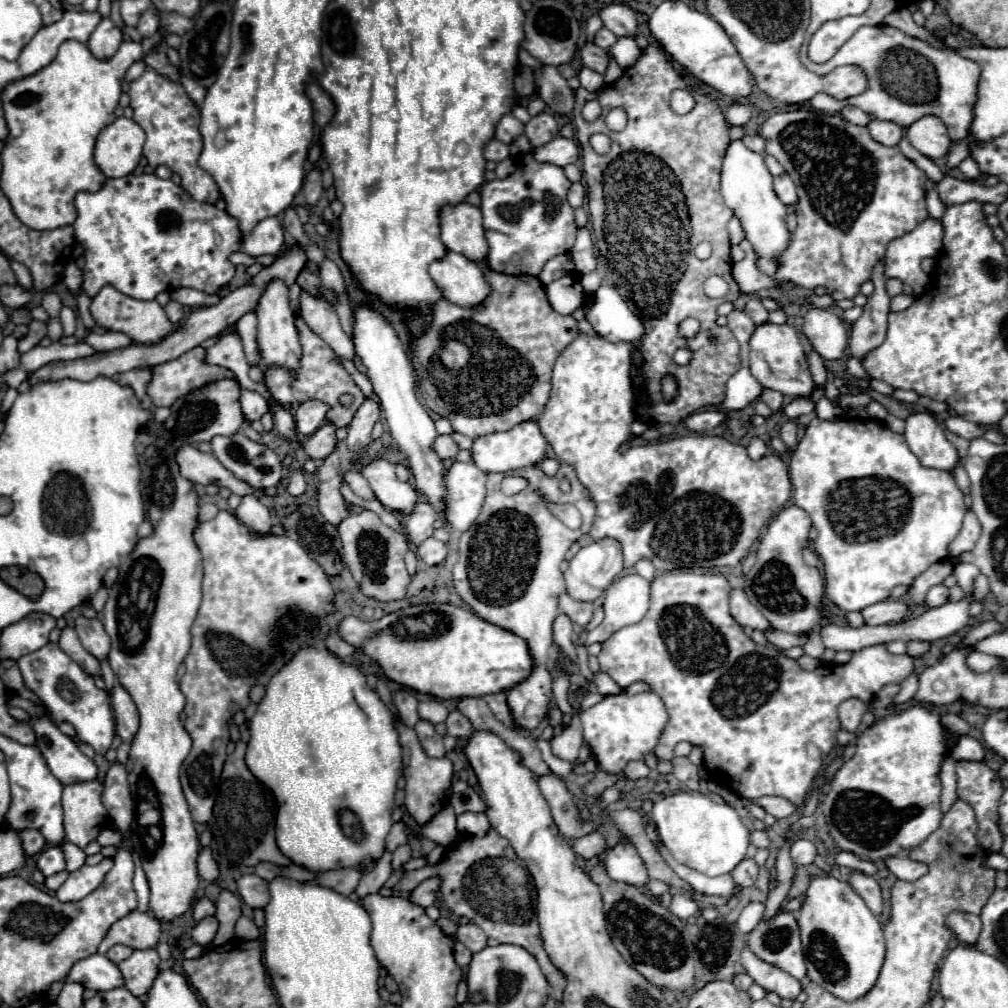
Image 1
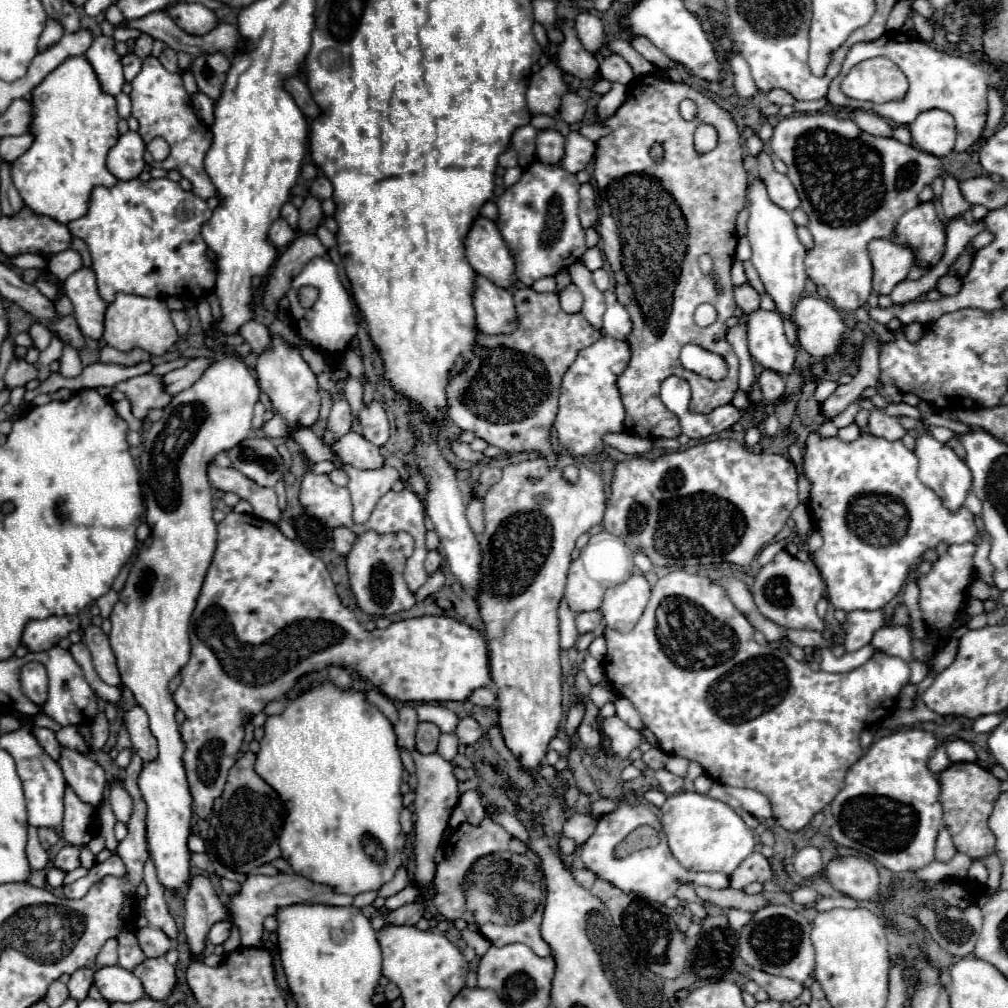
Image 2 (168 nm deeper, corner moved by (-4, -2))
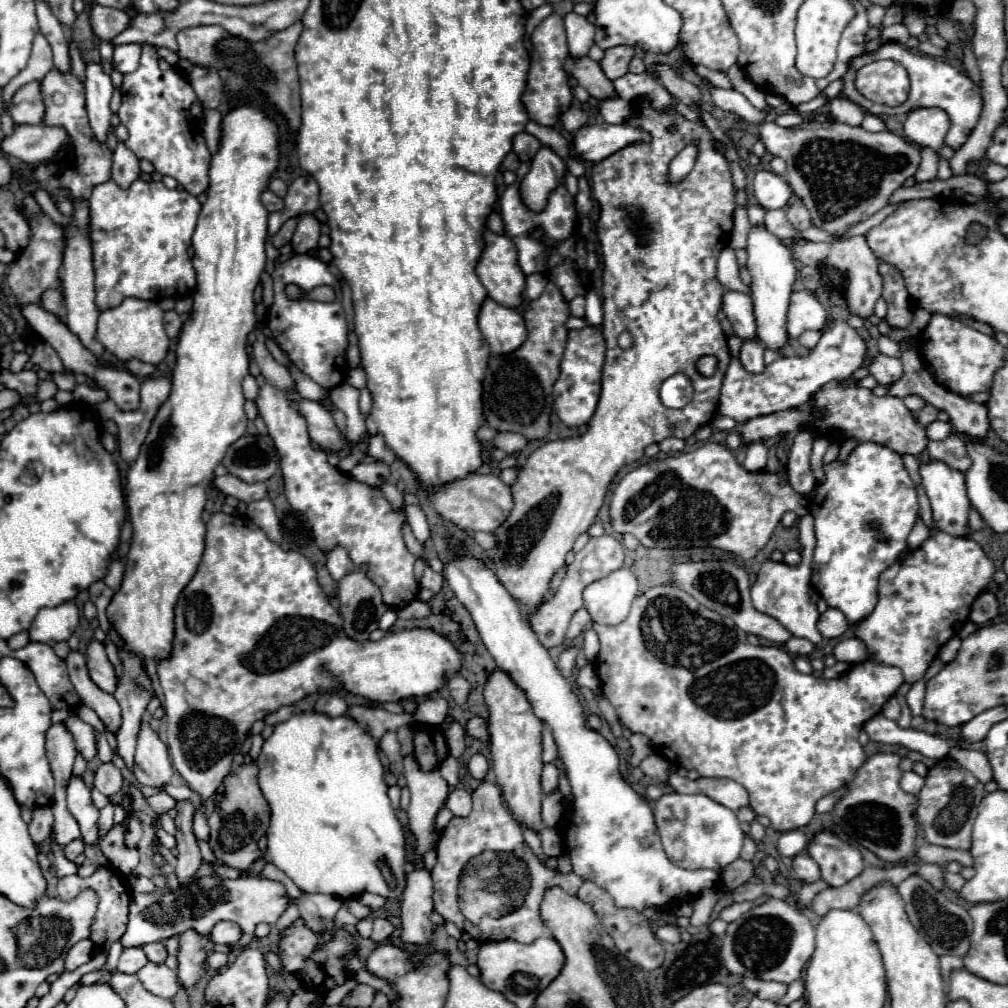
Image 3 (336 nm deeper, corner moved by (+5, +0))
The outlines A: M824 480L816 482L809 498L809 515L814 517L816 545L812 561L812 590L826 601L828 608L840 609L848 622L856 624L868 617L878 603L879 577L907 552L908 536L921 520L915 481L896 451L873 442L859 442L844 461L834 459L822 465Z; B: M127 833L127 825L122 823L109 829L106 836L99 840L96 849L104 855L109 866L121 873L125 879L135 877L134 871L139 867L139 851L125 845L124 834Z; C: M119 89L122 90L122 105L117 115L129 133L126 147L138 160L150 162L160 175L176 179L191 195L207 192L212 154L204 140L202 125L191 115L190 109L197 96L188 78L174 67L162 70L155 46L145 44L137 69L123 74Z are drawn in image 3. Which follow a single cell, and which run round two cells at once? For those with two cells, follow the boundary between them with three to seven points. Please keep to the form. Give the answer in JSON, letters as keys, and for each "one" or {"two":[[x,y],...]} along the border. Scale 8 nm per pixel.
{"A":"one","B":"one","C":"one"}

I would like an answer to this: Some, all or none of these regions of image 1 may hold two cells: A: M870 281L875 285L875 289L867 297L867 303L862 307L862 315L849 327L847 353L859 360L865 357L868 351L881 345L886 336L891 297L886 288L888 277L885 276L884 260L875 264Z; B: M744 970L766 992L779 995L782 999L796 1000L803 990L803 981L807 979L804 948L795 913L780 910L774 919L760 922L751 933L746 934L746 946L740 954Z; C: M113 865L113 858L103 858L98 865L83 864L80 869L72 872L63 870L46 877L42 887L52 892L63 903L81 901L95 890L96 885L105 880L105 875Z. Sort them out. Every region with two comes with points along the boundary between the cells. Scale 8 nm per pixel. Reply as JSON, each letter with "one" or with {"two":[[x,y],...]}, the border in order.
{"A":"one","B":{"two":[[746,946],[763,960],[782,968],[802,981]]},"C":{"two":[[69,872],[60,887],[52,892]]}}

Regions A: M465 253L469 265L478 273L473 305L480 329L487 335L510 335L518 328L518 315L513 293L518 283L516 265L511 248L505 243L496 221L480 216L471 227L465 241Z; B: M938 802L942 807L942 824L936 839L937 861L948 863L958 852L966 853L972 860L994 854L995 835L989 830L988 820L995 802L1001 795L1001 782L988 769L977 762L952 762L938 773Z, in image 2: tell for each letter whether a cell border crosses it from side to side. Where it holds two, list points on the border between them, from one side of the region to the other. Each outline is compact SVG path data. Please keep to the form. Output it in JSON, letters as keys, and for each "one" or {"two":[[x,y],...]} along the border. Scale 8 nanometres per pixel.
{"A":{"two":[[478,274],[482,274],[499,287],[511,290]]},"B":{"two":[[943,827],[948,831],[950,839],[958,851]]}}

